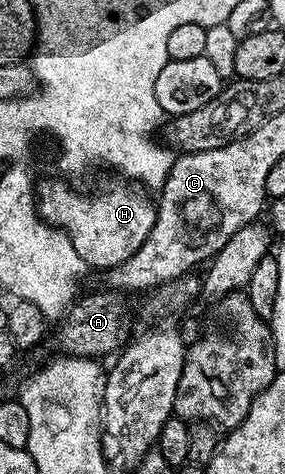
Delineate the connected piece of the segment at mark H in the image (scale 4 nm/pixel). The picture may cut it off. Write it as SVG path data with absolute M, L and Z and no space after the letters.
M118 180L115 186L85 198L70 190L66 182L46 182L37 187L36 205L38 215L48 225L66 231L72 240L72 248L76 248L76 256L80 256L87 267L94 269L95 266L99 272L105 272L114 266L122 266L138 251L140 244L148 240L148 232L152 232L156 208L151 199L149 202L141 192L141 189Z

